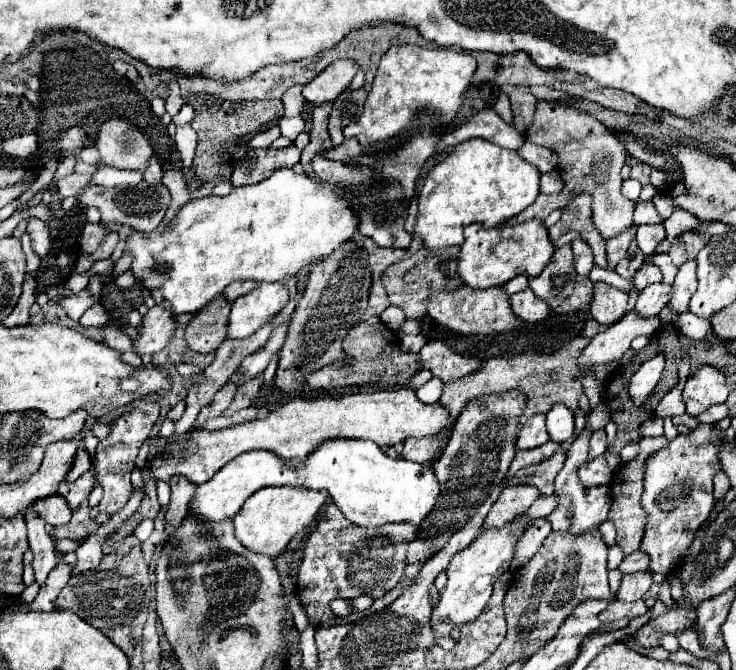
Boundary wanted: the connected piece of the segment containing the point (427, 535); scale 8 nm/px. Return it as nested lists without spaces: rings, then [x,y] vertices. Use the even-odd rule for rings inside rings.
[[[507,391],[503,395],[483,395],[463,407],[443,455],[433,463],[443,495],[439,495],[435,511],[431,511],[431,515],[427,515],[421,523],[419,537],[407,547],[407,563],[427,561],[435,555],[447,539],[459,531],[471,515],[475,515],[479,503],[483,503],[491,487],[503,481],[515,457],[515,429],[525,409],[525,401],[527,397],[521,391]]]

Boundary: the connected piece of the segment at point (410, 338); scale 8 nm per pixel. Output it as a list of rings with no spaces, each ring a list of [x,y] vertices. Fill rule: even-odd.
[[[403,335],[401,337],[401,347],[407,353],[419,353],[425,343],[427,343],[427,339],[423,335]]]

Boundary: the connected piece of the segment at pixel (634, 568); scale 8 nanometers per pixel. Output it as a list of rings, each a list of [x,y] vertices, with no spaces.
[[[635,551],[631,555],[627,555],[621,565],[619,565],[619,571],[625,575],[625,573],[639,573],[639,571],[649,571],[649,563],[651,559],[647,555],[643,555],[643,551]]]

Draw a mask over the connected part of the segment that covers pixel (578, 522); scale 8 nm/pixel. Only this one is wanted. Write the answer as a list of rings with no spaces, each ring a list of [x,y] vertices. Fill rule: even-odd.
[[[583,429],[583,433],[573,441],[573,445],[567,451],[565,467],[559,471],[555,477],[555,493],[557,493],[557,507],[553,509],[551,515],[547,515],[547,521],[551,523],[553,531],[571,531],[571,533],[583,533],[589,531],[591,527],[601,525],[607,519],[609,507],[611,507],[611,491],[609,487],[587,487],[579,481],[577,469],[581,463],[587,461],[587,443],[589,443],[591,433]]]

